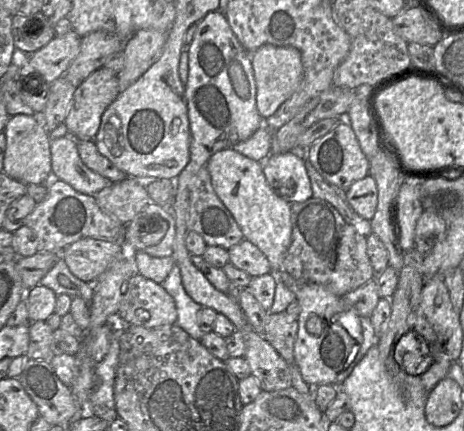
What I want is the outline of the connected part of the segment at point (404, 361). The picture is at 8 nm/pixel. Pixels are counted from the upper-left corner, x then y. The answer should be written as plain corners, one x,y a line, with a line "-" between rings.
408,331
399,339
394,359
403,371
412,376
423,374
433,363
427,342
414,331

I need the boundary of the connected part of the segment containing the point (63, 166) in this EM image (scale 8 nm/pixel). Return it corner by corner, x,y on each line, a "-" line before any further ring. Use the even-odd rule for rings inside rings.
70,135
50,140
50,153
53,176
80,193
95,196
113,183
85,165
79,155
77,141

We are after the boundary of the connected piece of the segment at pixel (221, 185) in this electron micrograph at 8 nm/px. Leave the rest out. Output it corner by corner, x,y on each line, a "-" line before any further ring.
229,147
214,153
206,166
216,194
232,213
245,239
266,255
272,266
271,273
283,272
284,256
292,240
291,204
277,195
268,184
263,162

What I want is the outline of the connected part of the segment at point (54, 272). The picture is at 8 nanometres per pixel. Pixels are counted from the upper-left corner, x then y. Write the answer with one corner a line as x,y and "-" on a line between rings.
62,257
39,284
52,289
56,295
68,294
71,297
81,297
87,304
90,304
93,298
93,283
82,281
73,275

